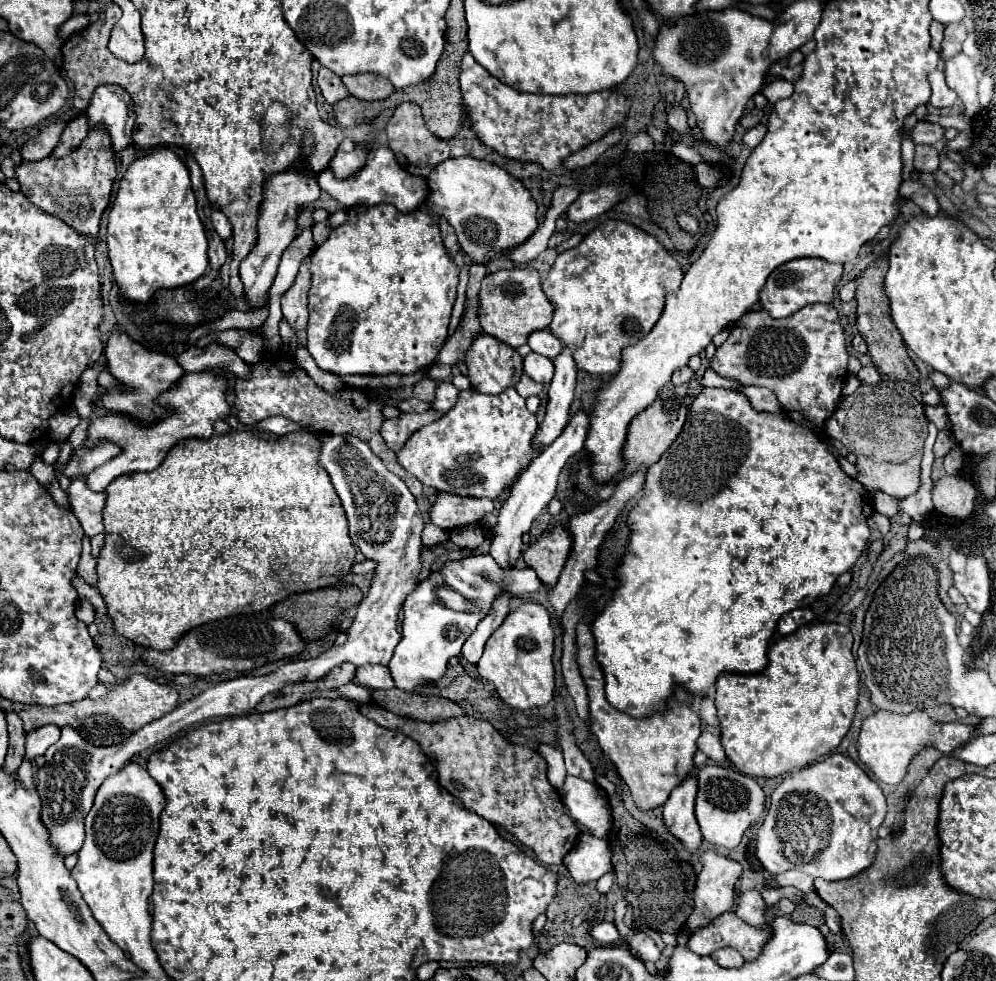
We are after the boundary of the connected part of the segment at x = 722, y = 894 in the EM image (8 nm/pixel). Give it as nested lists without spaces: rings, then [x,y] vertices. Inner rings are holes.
[[[715,851],[703,853],[699,863],[701,871],[695,883],[695,911],[687,919],[689,931],[695,931],[695,927],[701,927],[731,909],[735,883],[743,871],[741,863]]]

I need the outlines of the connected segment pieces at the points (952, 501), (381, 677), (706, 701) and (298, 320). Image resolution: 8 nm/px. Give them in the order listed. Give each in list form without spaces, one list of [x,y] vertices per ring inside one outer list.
[[[949,475],[949,479],[933,481],[931,497],[939,513],[965,519],[973,513],[977,491],[967,479],[961,479],[959,475]]]
[[[387,665],[357,667],[357,673],[353,675],[351,683],[365,687],[365,689],[391,689],[391,687],[395,687],[395,681],[393,681]]]
[[[702,697],[700,700],[700,717],[710,726],[717,726],[719,724],[717,718],[717,710],[714,704],[714,699]]]
[[[307,259],[301,263],[299,275],[295,283],[281,295],[281,309],[283,319],[295,329],[301,331],[307,327],[309,311],[307,311],[307,287],[309,287],[311,275],[307,275]]]

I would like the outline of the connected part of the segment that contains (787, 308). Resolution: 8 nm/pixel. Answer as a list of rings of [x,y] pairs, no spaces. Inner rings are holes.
[[[793,259],[777,267],[769,279],[765,281],[763,289],[759,291],[761,307],[775,319],[787,317],[811,303],[831,303],[837,283],[843,277],[843,265],[827,263],[823,259]]]

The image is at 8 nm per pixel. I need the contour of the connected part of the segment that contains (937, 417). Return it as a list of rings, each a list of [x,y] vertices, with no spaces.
[[[943,403],[939,405],[939,407],[925,407],[925,411],[927,411],[927,417],[939,427],[939,429],[949,429],[949,419],[947,419],[947,411],[945,411],[945,407],[943,407]]]

